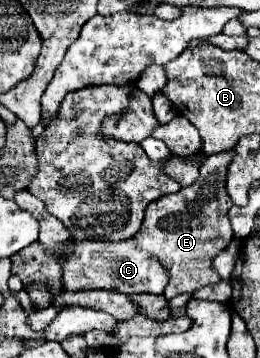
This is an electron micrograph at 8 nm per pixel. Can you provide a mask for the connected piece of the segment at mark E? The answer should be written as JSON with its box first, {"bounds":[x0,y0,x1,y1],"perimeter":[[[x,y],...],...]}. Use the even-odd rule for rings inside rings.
{"bounds":[135,150,233,300],"perimeter":[[[231,150],[211,154],[201,166],[197,182],[187,188],[181,188],[175,194],[161,196],[151,202],[145,210],[145,220],[135,234],[135,240],[141,250],[155,256],[169,274],[169,284],[165,288],[165,298],[171,300],[179,294],[191,294],[193,290],[209,284],[217,284],[219,276],[211,270],[211,258],[219,254],[223,246],[229,246],[233,240],[233,230],[227,218],[229,208],[233,206],[231,198],[225,192],[225,174],[231,162]]]}

